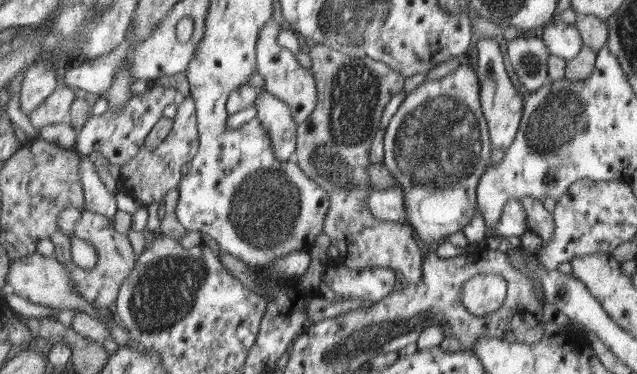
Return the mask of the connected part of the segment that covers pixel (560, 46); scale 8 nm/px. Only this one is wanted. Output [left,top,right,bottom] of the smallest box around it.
[542,22,584,61]

